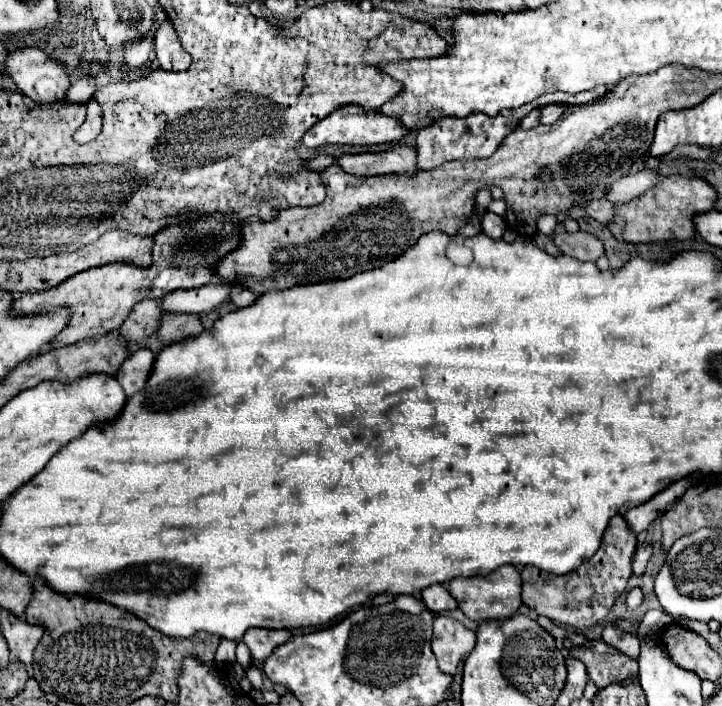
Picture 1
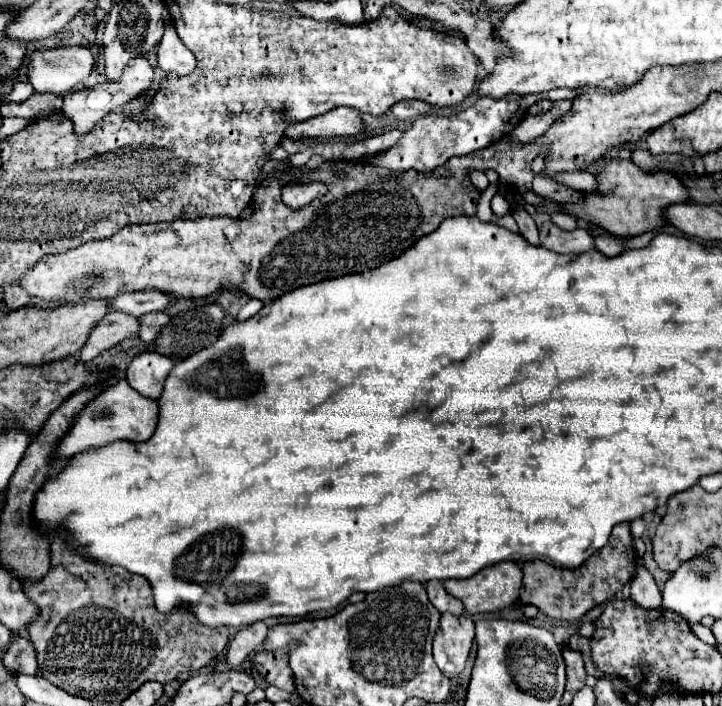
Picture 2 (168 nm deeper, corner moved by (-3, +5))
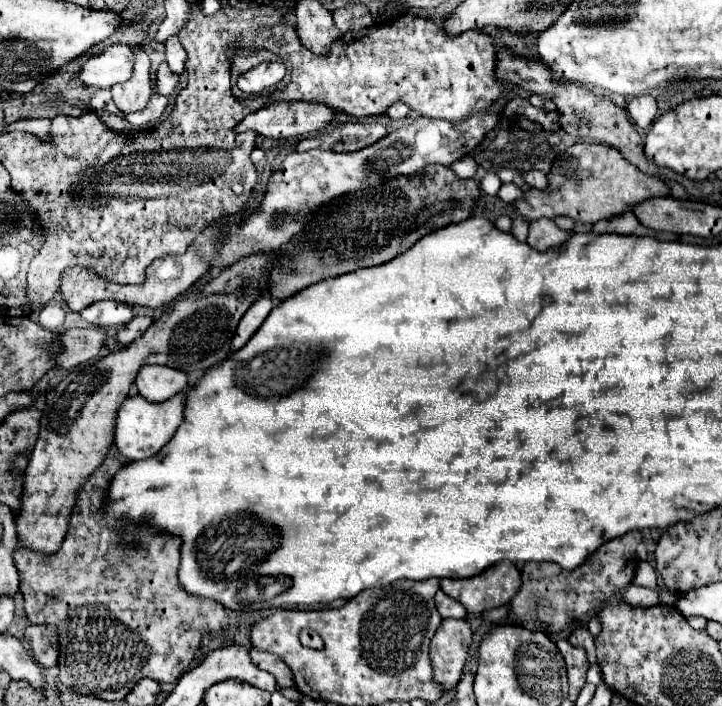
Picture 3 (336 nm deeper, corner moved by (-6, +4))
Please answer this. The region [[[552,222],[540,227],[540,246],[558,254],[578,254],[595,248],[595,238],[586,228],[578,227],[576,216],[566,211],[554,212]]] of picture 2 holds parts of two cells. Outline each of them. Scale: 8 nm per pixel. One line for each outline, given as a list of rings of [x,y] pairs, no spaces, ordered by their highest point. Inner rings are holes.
[[[566,211],[554,212],[550,217],[555,225],[567,231],[576,230],[578,227],[578,219],[576,219],[576,216],[569,215]]]
[[[545,222],[540,227],[540,246],[558,254],[578,254],[595,248],[595,238],[586,228],[577,227],[567,231],[553,222]]]

